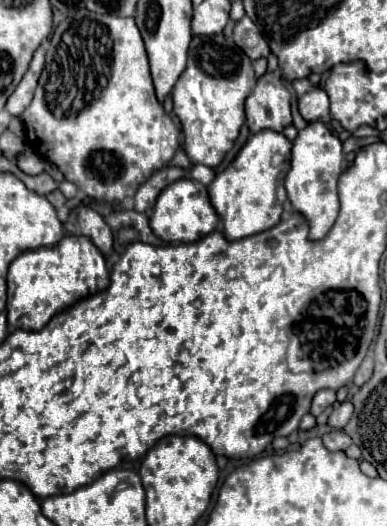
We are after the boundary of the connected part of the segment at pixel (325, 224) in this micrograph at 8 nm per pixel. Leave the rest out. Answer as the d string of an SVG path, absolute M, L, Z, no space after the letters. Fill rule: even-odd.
M316 121L308 123L292 145L292 163L286 175L286 193L292 211L306 217L310 225L308 239L324 239L338 217L338 179L344 169L342 141L328 129L328 125Z

